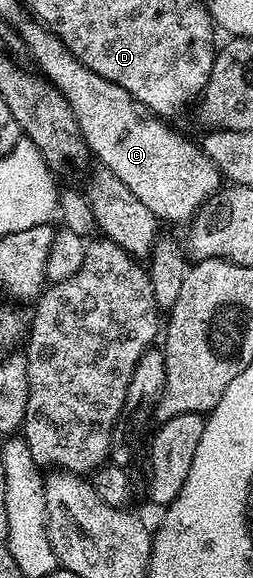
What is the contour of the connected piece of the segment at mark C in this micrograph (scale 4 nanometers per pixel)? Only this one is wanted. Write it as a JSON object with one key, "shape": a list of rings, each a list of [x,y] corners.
{"shape":[[[26,16],[17,24],[18,37],[23,37],[23,42],[27,45],[27,50],[31,53],[31,58],[36,62],[38,73],[46,78],[52,86],[55,86],[63,93],[73,116],[77,116],[77,124],[81,128],[83,138],[87,141],[87,149],[99,161],[98,165],[102,169],[113,172],[113,176],[119,179],[133,191],[133,196],[153,212],[160,223],[184,222],[190,223],[195,215],[200,213],[220,193],[221,175],[219,170],[205,156],[202,145],[190,142],[183,134],[178,134],[175,130],[170,130],[168,123],[154,114],[141,100],[129,96],[125,88],[119,84],[113,84],[111,80],[105,80],[103,76],[97,76],[85,64],[78,62],[66,48],[63,47],[61,39],[48,30],[42,22],[34,17]]]}

